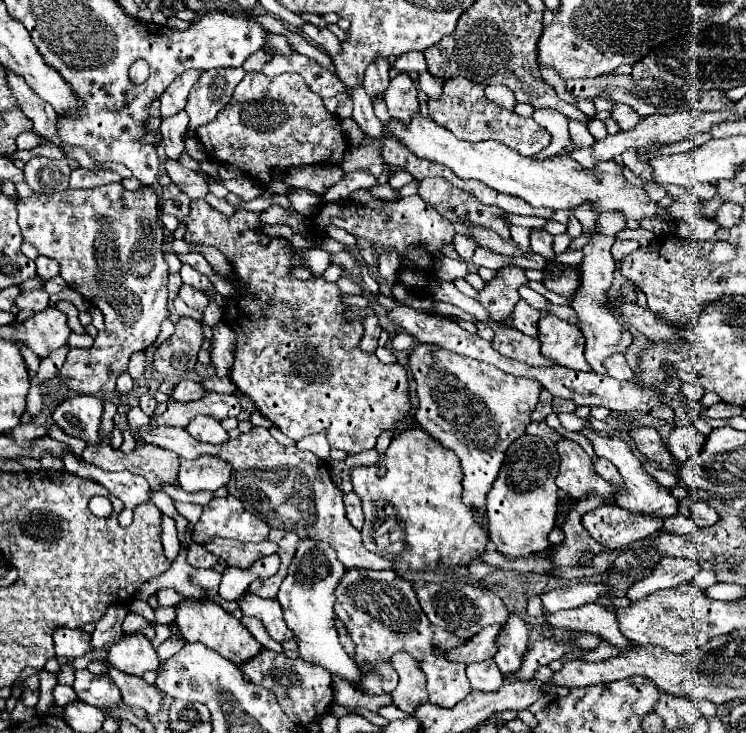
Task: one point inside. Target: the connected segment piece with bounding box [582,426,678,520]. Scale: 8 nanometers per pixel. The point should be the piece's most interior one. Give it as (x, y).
(644, 495)

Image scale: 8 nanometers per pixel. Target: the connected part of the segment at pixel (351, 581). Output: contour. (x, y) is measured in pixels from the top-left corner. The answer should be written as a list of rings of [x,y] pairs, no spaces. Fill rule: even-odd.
[[[348,570],[336,588],[336,616],[348,626],[348,634],[356,644],[354,660],[358,668],[366,672],[360,674],[358,690],[364,694],[390,694],[398,684],[398,674],[392,666],[392,656],[396,652],[410,654],[420,662],[426,674],[426,688],[430,702],[442,708],[452,708],[470,694],[470,682],[464,674],[466,664],[450,662],[444,654],[466,640],[434,626],[422,612],[412,584],[396,578],[394,572],[374,572],[374,570]]]

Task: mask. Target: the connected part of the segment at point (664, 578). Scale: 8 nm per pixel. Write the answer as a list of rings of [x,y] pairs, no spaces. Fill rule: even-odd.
[[[666,556],[658,562],[658,570],[654,570],[648,578],[642,580],[642,584],[634,584],[628,590],[628,600],[636,602],[656,590],[666,590],[680,586],[682,582],[692,580],[700,572],[700,564],[688,558],[672,558]]]

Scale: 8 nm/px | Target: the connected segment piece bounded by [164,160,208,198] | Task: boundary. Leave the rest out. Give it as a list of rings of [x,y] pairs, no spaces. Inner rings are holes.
[[[166,160],[164,164],[168,176],[172,178],[172,182],[190,198],[204,198],[208,194],[208,184],[202,176],[198,176],[196,172],[184,168],[180,162],[176,160]]]

